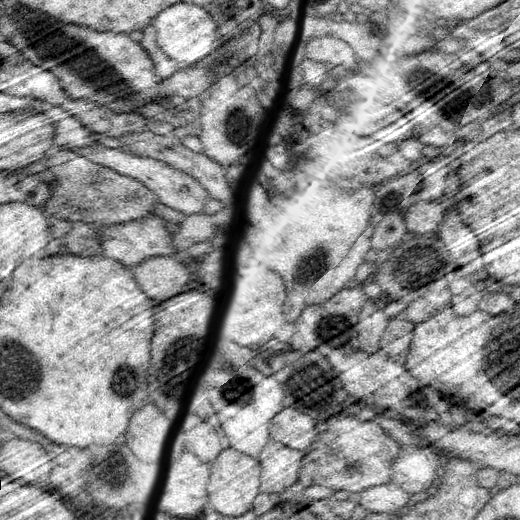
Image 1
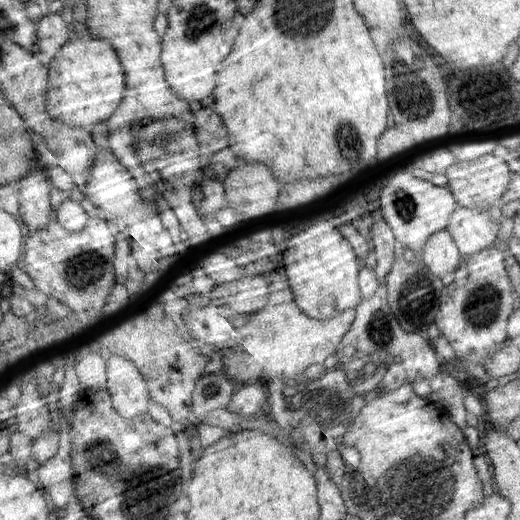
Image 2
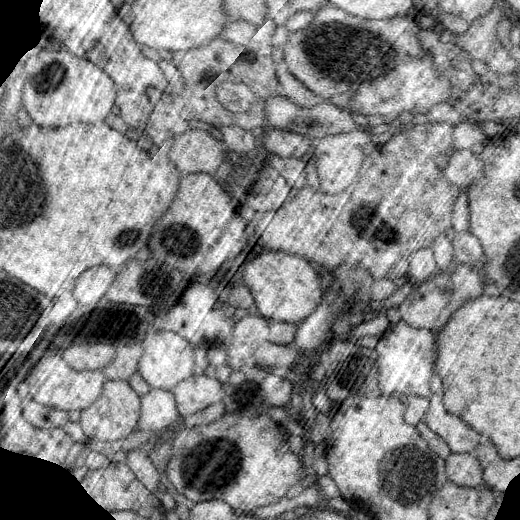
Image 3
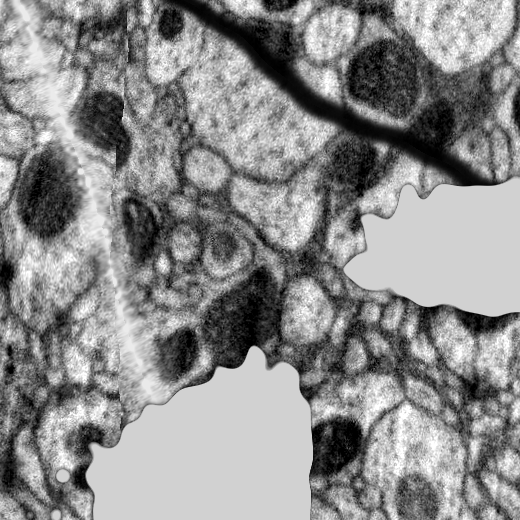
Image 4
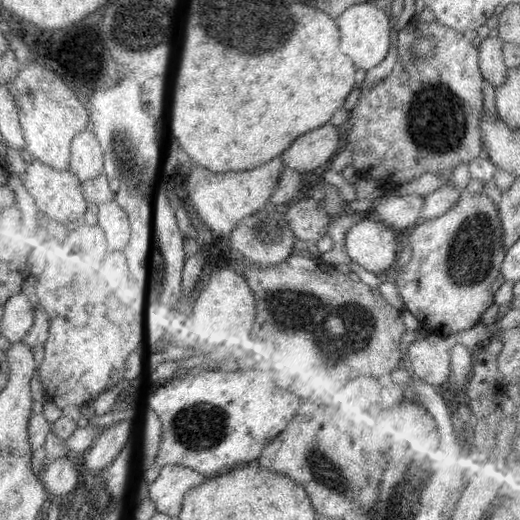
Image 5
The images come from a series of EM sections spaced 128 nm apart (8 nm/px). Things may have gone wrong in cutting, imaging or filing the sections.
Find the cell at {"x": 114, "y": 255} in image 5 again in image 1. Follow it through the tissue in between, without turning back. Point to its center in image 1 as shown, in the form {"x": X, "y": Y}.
{"x": 291, "y": 427}

